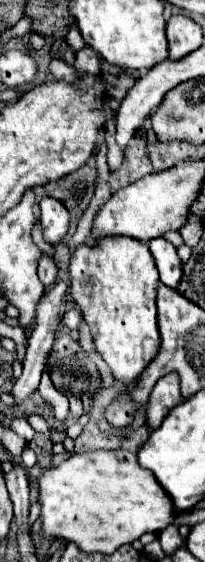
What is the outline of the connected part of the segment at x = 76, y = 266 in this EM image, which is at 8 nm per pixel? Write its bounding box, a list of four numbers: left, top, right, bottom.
[69,237,161,389]

